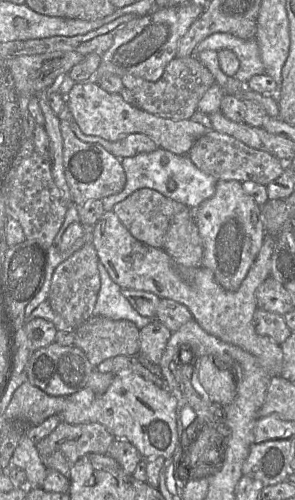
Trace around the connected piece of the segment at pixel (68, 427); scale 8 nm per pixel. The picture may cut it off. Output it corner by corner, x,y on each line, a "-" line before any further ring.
60,421
58,426
48,436
35,446
41,460
47,469
54,469
70,477
70,469
84,455
88,453
107,454
115,437
100,423
69,424

